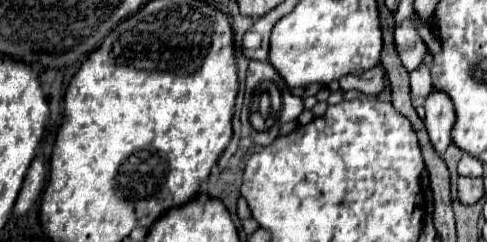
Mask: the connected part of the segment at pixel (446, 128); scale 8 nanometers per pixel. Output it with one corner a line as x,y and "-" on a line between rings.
432,90
424,102
424,108
424,124
430,136
430,144
442,156
450,144
450,132
454,126
454,106
446,94

